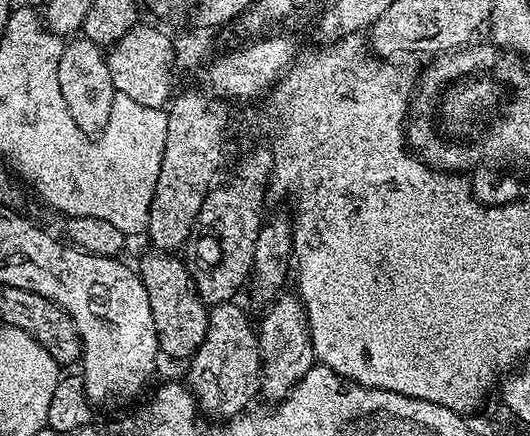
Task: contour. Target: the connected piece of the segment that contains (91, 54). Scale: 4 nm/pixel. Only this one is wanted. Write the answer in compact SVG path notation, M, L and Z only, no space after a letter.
M84 36L70 39L65 45L62 59L59 60L59 88L62 89L63 100L80 130L92 136L103 132L112 116L116 94L104 49Z

